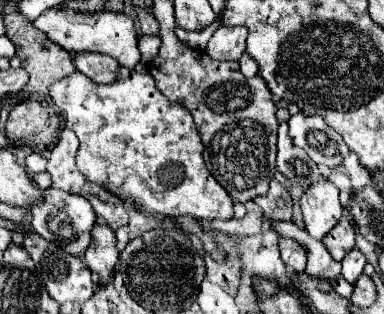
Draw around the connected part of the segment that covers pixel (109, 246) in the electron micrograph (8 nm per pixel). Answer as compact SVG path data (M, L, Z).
M98 222L94 226L94 240L90 242L90 248L86 248L84 252L84 262L98 276L100 284L112 278L118 262L118 250L114 230L106 228L106 224Z

